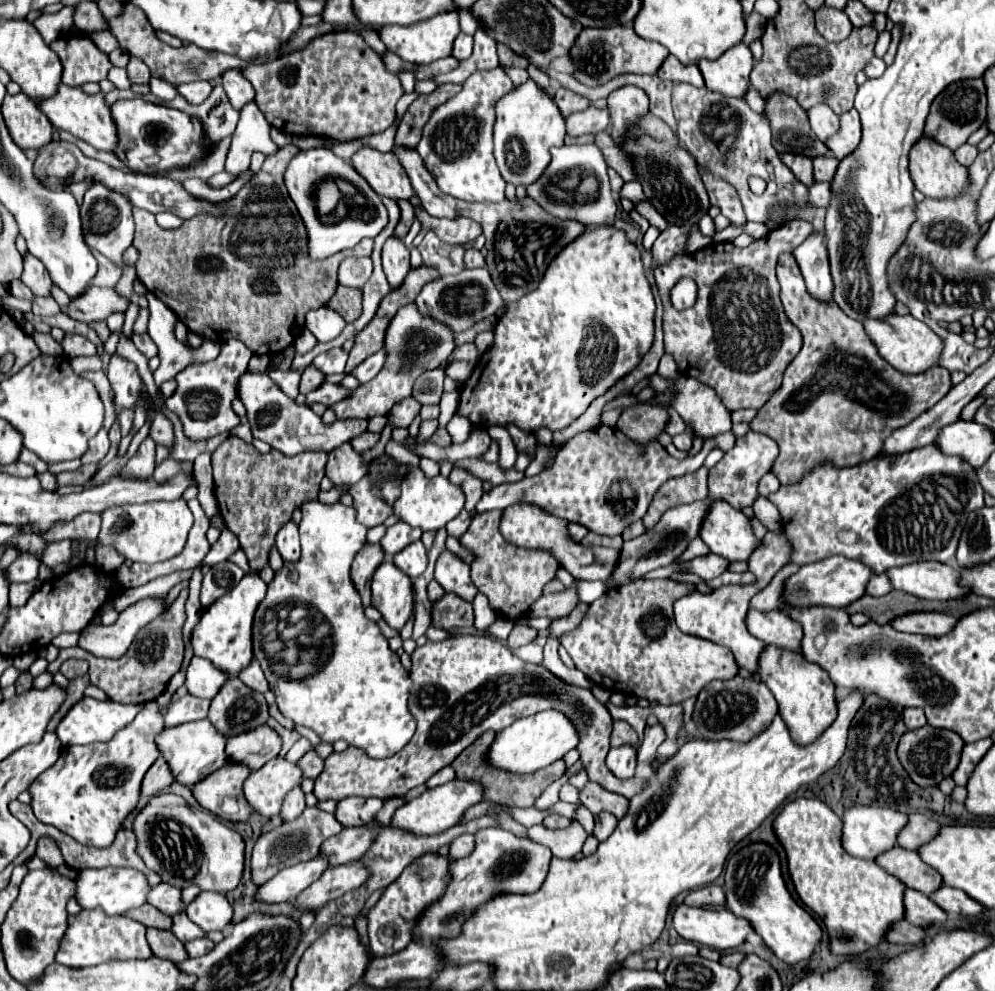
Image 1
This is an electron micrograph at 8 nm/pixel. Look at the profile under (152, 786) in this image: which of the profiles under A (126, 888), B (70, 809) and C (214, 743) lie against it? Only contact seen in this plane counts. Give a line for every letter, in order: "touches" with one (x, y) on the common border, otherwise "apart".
A: apart
B: touches (145, 773)
C: touches (168, 766)

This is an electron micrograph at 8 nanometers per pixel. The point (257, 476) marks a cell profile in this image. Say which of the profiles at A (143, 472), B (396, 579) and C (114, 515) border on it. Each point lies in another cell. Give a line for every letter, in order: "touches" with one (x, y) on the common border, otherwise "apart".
A: apart
B: apart
C: apart

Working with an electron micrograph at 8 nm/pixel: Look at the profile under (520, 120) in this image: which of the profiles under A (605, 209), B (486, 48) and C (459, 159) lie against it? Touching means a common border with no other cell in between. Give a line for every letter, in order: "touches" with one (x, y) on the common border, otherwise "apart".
A: touches (548, 163)
B: apart
C: touches (492, 134)

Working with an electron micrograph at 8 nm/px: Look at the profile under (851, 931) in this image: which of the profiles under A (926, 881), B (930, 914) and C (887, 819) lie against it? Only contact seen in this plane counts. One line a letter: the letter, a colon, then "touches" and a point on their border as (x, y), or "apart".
A: touches (890, 874)
B: touches (903, 904)
C: touches (846, 850)

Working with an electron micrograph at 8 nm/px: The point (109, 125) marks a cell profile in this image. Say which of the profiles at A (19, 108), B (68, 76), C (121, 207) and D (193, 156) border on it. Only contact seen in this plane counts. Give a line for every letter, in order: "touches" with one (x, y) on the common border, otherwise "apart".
A: touches (46, 116)
B: touches (70, 86)
C: apart
D: touches (117, 128)

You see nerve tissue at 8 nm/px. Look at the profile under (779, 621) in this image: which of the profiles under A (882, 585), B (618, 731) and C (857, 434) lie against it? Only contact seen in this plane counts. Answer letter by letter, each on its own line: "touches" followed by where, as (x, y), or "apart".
A: apart
B: apart
C: apart

